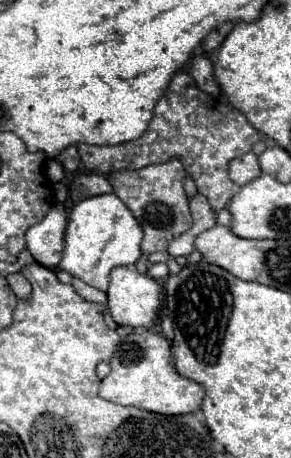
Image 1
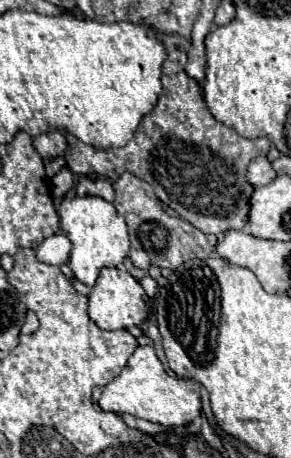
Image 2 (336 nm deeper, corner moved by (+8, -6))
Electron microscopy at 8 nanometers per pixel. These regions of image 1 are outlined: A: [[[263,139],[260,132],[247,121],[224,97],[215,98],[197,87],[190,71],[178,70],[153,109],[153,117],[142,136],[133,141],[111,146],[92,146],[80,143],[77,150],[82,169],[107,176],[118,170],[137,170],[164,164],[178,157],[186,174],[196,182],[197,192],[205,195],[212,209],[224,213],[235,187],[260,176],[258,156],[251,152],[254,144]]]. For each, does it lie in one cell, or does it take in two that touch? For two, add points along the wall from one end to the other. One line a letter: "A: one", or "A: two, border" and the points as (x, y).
A: two, border (250, 152), (239, 154), (228, 164), (227, 173), (234, 187)

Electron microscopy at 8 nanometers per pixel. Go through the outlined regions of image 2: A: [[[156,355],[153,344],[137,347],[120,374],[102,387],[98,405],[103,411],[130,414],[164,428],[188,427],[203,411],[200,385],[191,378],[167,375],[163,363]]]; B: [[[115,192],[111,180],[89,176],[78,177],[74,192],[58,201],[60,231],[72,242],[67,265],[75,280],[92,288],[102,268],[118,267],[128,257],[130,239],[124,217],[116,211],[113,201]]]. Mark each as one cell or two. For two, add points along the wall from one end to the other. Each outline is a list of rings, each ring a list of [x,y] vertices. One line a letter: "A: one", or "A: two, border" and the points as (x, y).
A: one
B: two, border (73, 192), (99, 196), (112, 202)

